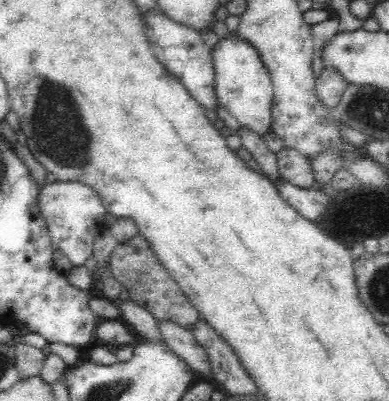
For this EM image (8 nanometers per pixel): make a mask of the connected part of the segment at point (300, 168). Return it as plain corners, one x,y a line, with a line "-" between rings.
283,147
276,152
276,156
281,178
302,189
314,186
311,161
302,156
298,150

